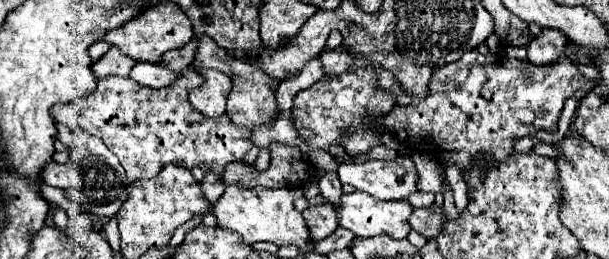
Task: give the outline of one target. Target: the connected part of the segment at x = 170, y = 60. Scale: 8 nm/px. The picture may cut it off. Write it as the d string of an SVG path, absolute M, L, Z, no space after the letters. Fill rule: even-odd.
M194 35L190 39L190 43L186 43L182 49L176 49L176 51L168 51L164 57L162 57L162 63L164 67L170 67L170 69L176 69L176 71L184 71L192 65L194 57L196 57L196 49L198 49L200 41L198 37Z

